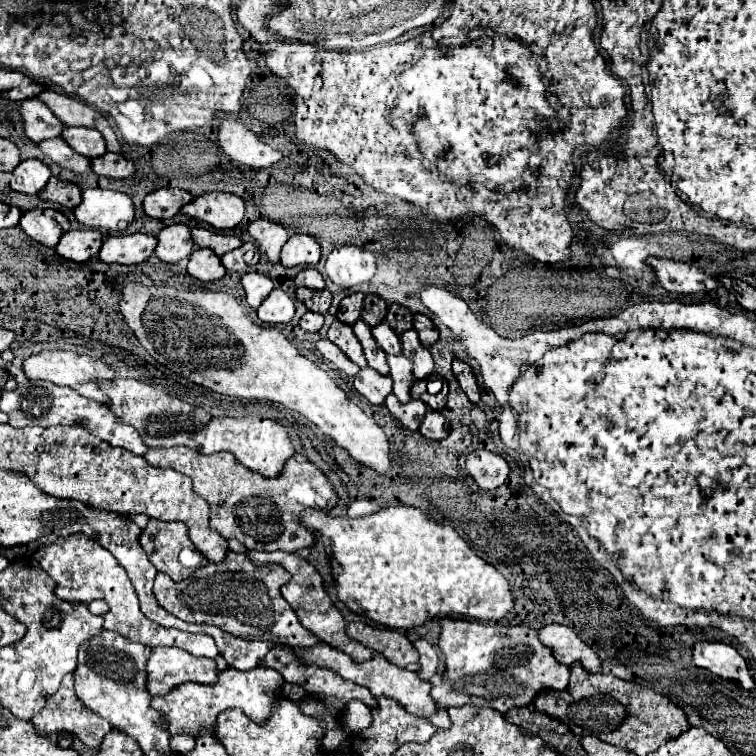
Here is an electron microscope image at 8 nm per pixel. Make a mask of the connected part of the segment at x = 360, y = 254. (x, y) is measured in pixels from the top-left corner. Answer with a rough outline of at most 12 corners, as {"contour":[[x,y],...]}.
{"contour":[[358,245],[326,259],[332,283],[348,289],[370,281],[376,255]]}

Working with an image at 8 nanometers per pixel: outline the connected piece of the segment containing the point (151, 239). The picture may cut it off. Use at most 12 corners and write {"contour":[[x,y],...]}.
{"contour":[[146,233],[108,237],[100,259],[122,265],[152,255],[156,237]]}

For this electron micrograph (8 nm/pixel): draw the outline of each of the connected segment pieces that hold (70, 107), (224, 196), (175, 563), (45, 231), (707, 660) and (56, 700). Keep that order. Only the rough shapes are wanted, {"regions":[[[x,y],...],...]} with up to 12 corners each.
{"regions":[[[58,91],[38,95],[64,125],[98,129],[108,151],[122,145],[108,119],[80,99]],[[212,191],[182,213],[234,229],[244,217],[244,199]],[[150,519],[140,543],[154,567],[188,579],[208,559],[184,523]],[[32,209],[20,227],[40,245],[56,247],[70,229],[56,209]],[[698,641],[698,667],[750,691],[744,657],[726,643]],[[62,679],[44,711],[32,717],[44,735],[67,731],[100,747],[112,729],[74,693]]]}

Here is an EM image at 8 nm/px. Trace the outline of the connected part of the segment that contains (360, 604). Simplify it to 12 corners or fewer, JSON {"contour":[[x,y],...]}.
{"contour":[[410,505],[308,508],[350,611],[500,621],[506,577]]}

